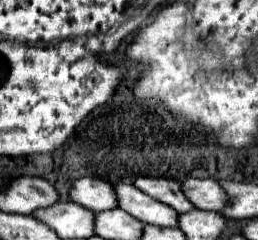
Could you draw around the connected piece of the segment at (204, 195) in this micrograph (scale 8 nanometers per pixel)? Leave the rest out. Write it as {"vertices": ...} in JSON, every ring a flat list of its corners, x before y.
{"vertices":[[183,179,181,191,195,209,221,211,227,205,225,191,215,179]]}

